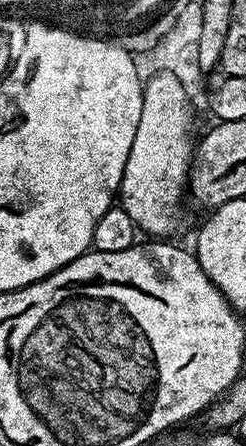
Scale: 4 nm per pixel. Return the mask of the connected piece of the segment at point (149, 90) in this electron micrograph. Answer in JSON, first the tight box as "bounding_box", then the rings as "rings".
{"bounding_box":[118,74,194,237],"rings":[[[153,74],[152,80],[144,83],[144,100],[142,101],[142,117],[138,121],[138,133],[134,133],[134,145],[130,149],[130,157],[126,161],[126,169],[122,173],[122,181],[120,182],[120,190],[118,192],[118,203],[126,209],[126,213],[130,213],[130,221],[134,221],[134,225],[148,237],[172,237],[172,234],[180,227],[180,202],[186,199],[186,188],[190,183],[190,172],[192,170],[192,160],[194,158],[194,139],[192,143],[192,117],[193,112],[190,110],[186,93],[183,91],[182,85],[178,79],[168,74]]]}

